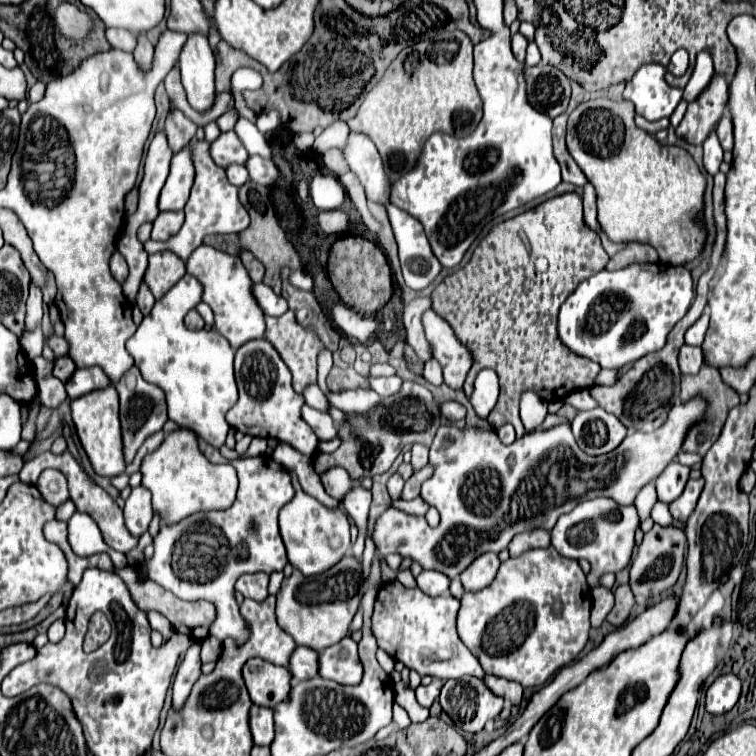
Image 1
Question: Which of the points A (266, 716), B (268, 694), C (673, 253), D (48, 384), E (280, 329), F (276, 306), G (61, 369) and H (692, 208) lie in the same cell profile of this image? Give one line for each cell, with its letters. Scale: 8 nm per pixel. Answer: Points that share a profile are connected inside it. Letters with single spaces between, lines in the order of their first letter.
A
B
C H
D
E
F
G

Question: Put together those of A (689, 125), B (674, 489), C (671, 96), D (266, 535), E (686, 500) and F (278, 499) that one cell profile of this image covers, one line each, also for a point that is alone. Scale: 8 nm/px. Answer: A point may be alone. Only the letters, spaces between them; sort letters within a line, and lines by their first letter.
A
B
C
D F
E

